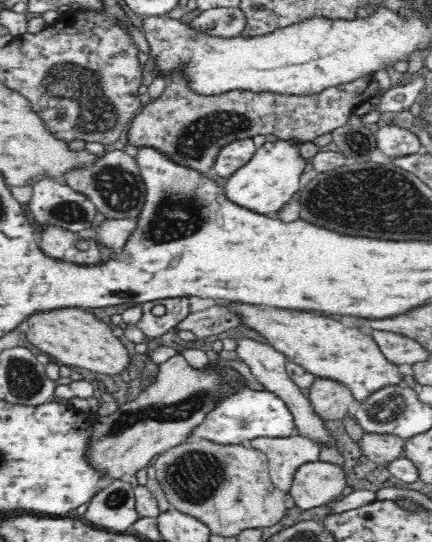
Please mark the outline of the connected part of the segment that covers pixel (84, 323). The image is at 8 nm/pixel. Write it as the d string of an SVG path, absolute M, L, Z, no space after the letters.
M73 307L43 312L43 314L35 314L35 316L27 318L25 324L29 324L29 326L25 326L23 333L25 343L51 354L55 360L59 360L67 367L85 369L95 374L120 376L130 370L133 362L137 361L129 355L127 346L113 335L111 328L86 309Z

